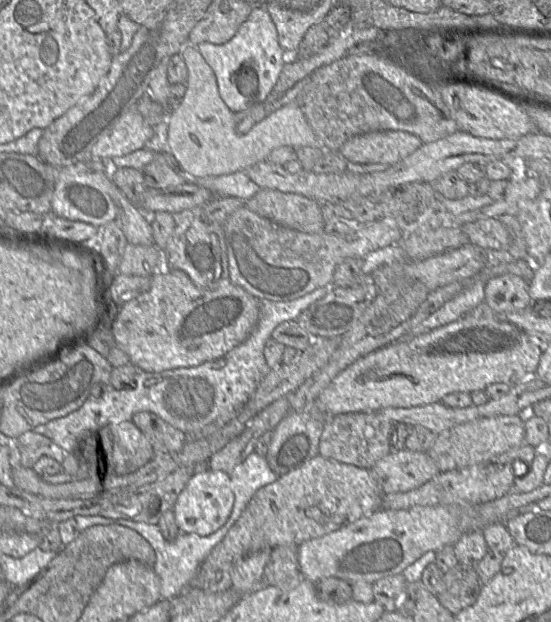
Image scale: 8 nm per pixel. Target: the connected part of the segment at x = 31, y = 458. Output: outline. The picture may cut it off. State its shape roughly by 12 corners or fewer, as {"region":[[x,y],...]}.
{"region":[[27,431],[17,439],[21,466],[42,456],[64,462],[65,452],[47,437]]}

